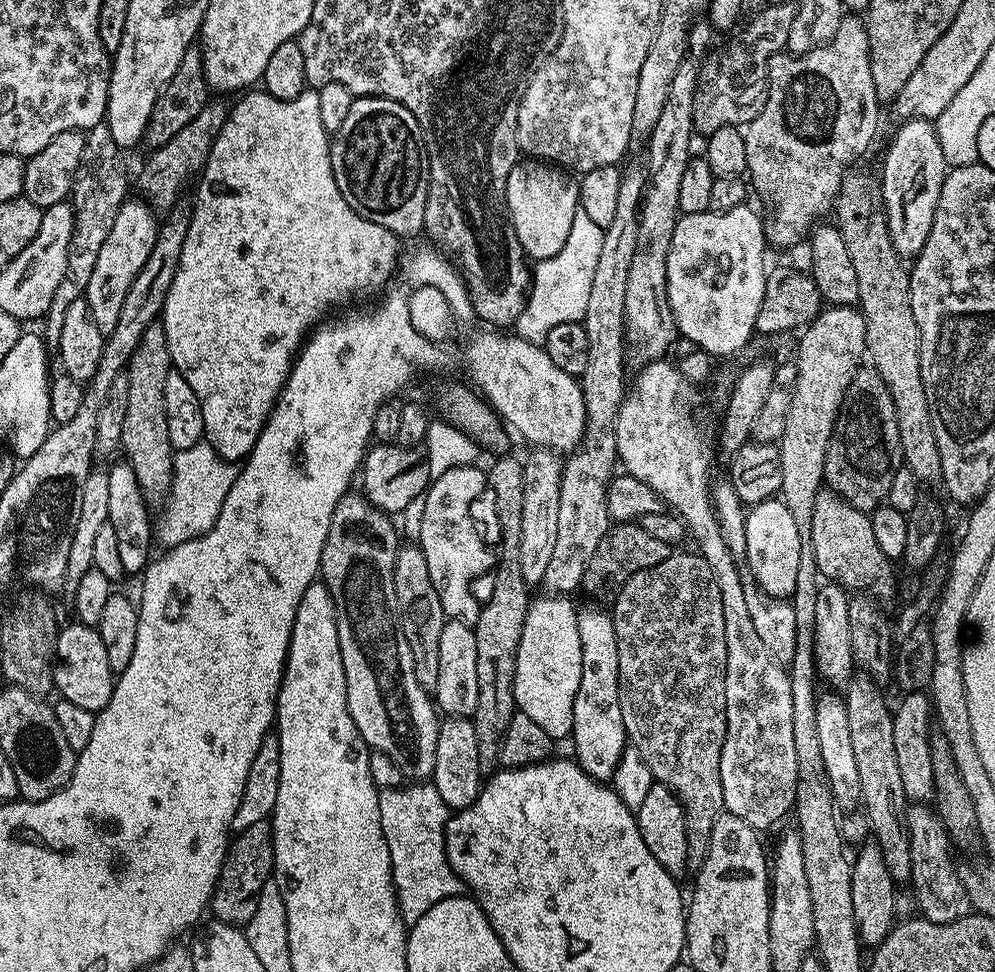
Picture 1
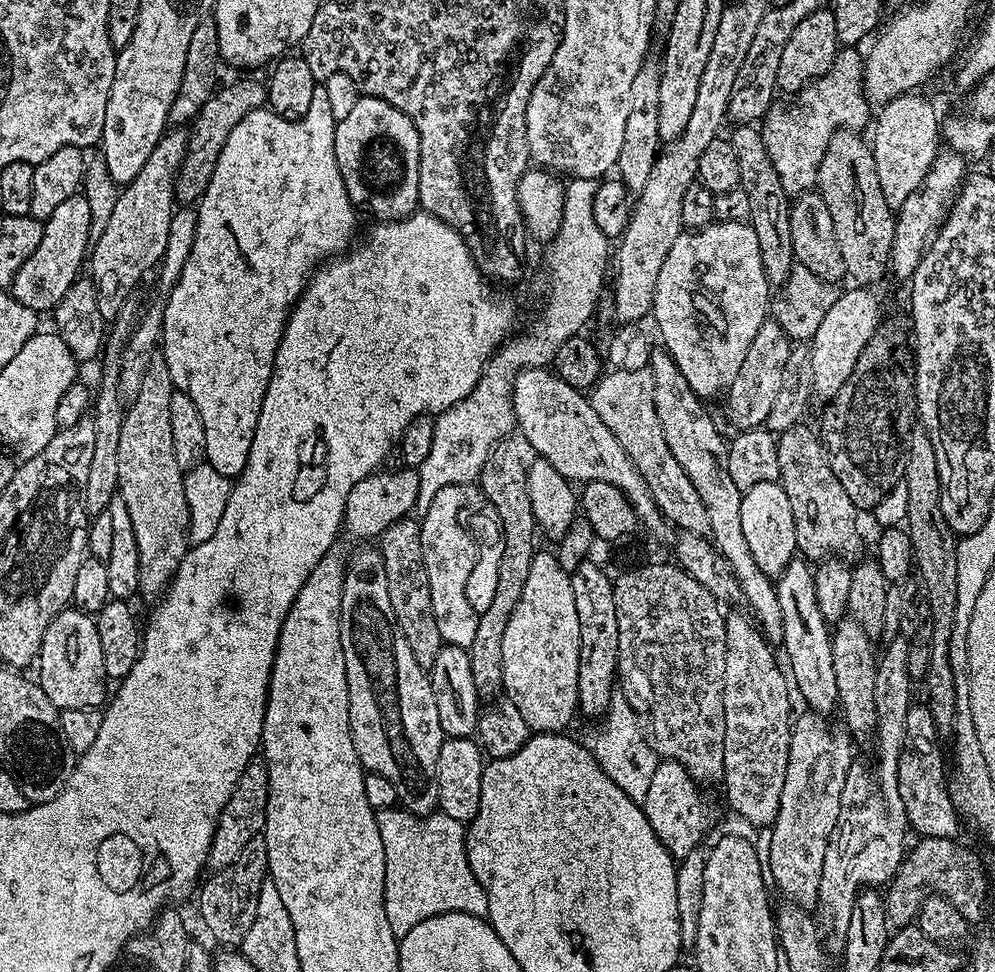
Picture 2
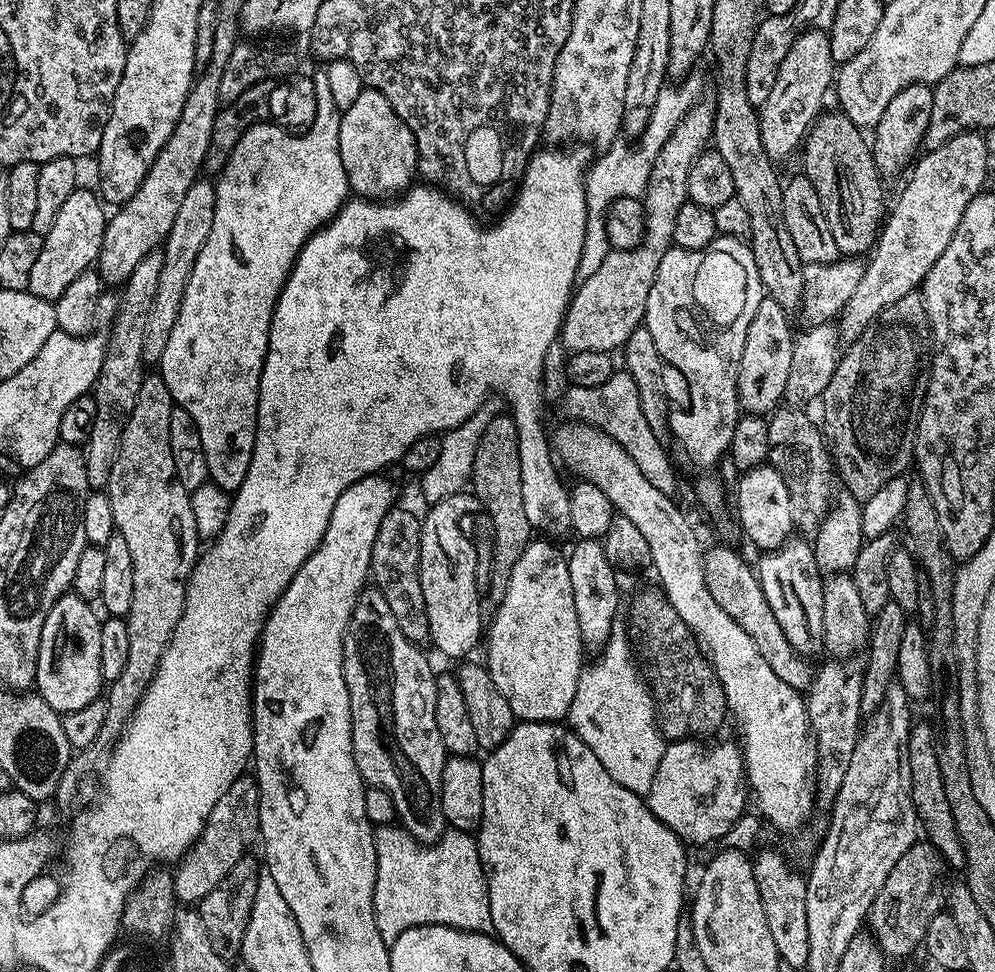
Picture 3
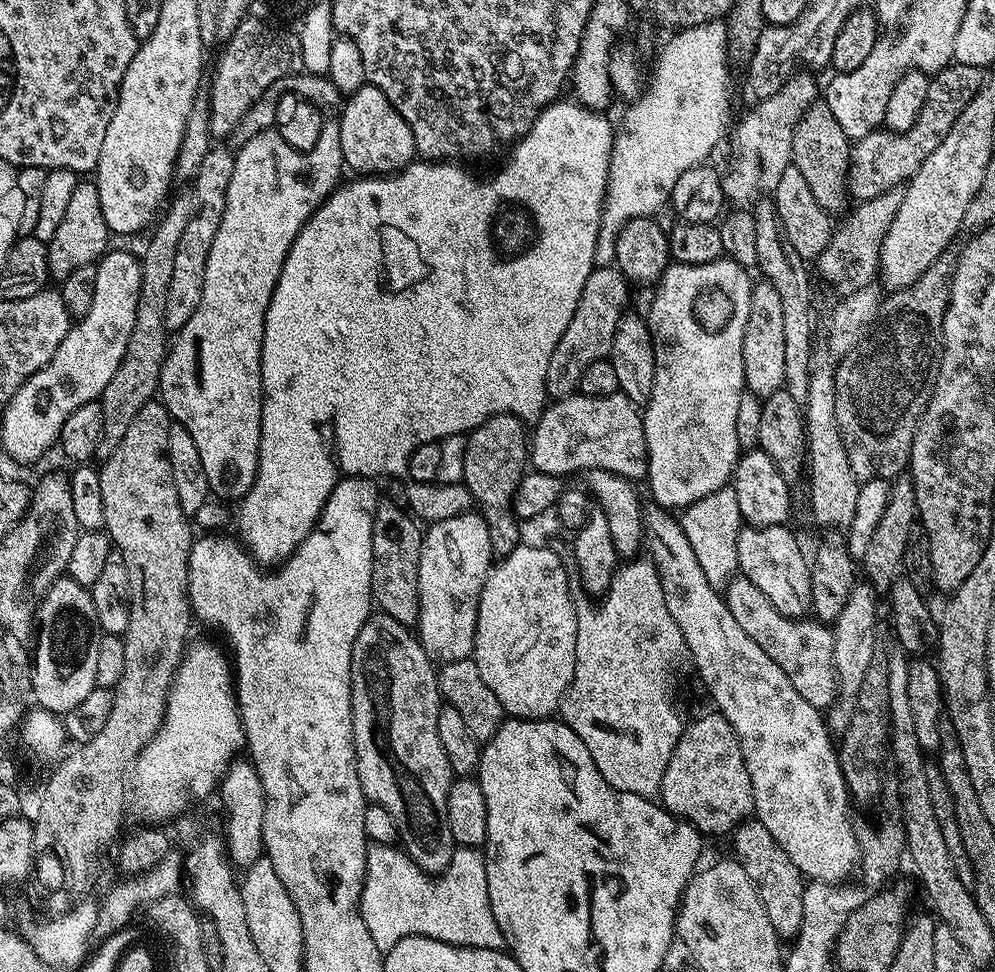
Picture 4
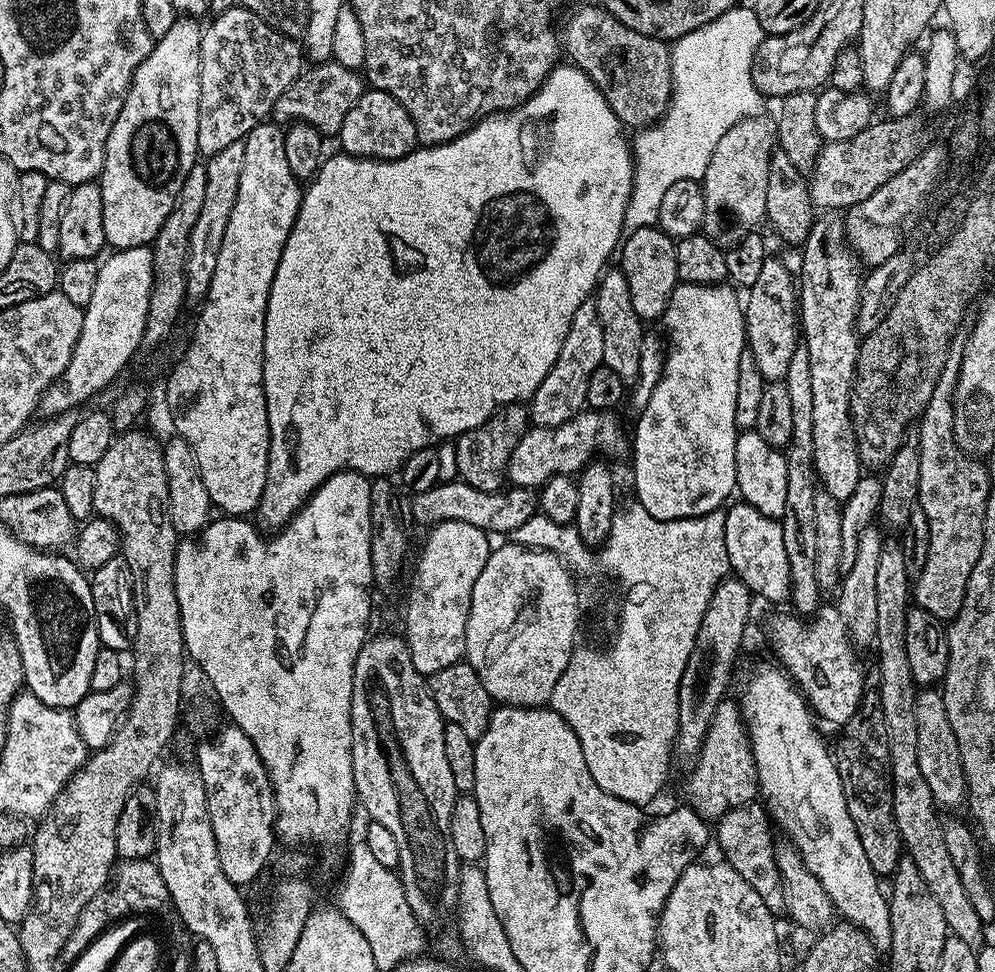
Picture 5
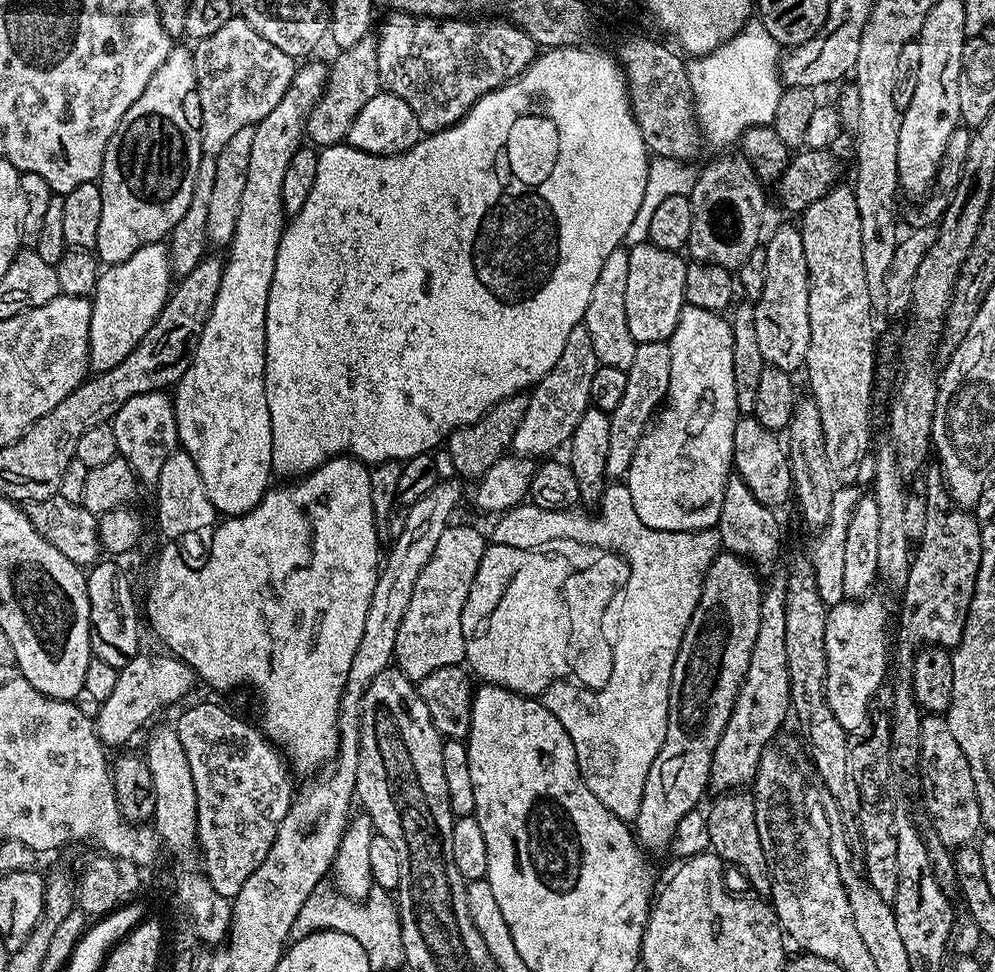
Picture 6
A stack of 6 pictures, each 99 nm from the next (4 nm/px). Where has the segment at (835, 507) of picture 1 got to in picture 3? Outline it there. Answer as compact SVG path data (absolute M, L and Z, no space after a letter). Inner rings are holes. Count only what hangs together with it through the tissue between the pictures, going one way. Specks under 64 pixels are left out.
M781 406L767 417L767 463L782 474L786 490L790 490L790 518L792 527L800 534L816 533L826 518L834 495L834 472L830 450L821 429L807 416L807 411L796 406ZM808 532L808 533L804 533Z

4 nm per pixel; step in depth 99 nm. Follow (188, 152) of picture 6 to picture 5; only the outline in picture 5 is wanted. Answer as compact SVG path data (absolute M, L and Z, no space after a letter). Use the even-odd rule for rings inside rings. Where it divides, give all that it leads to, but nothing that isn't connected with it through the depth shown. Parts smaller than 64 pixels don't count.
M178 18L174 22L174 26L170 26L170 30L166 34L162 34L162 38L153 43L150 54L146 54L146 58L142 62L142 66L138 66L138 70L132 79L132 85L128 88L128 93L124 99L122 110L118 114L118 118L114 122L114 126L110 130L110 138L106 142L106 154L104 155L104 169L101 170L98 177L98 183L102 190L102 230L104 231L104 242L109 249L119 250L122 248L142 248L151 245L153 238L158 234L158 230L162 230L162 222L166 222L166 218L170 218L170 210L174 210L174 206L180 197L182 190L182 182L186 182L186 174L190 174L190 170L198 163L198 118L200 117L200 37L202 28L195 19Z

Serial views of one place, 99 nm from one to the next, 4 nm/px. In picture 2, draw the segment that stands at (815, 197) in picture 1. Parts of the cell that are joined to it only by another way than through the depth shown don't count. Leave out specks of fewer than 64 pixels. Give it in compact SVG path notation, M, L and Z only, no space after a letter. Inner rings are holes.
M841 47L836 54L832 68L822 74L817 80L805 86L795 97L796 100L789 108L773 106L764 115L760 137L764 139L766 154L770 154L770 162L778 172L785 192L795 198L802 192L816 188L816 175L822 166L822 158L826 154L826 146L830 146L830 138L841 130L860 130L868 120L870 101L864 91L864 61L861 53L855 47Z

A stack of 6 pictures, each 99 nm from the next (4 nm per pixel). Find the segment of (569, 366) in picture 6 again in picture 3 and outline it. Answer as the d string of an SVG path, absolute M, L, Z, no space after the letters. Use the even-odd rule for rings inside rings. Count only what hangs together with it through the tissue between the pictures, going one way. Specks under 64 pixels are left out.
M698 102L684 115L670 138L666 138L666 146L654 162L648 190L642 197L646 218L644 241L630 250L609 251L606 262L602 262L590 278L577 283L558 337L559 343L564 343L569 353L582 350L615 353L615 348L616 351L623 349L633 330L643 325L650 286L654 286L662 258L673 247L674 220L688 200L687 179L691 167L701 152L709 147L712 138L714 108L711 103L704 103Z

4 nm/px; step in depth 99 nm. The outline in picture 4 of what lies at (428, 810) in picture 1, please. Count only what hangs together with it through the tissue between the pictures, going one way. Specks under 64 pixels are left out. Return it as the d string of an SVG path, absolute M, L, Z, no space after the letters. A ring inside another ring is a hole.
M369 843L359 910L362 922L366 922L366 930L370 930L370 938L374 938L374 946L378 946L382 954L398 946L398 942L402 942L402 938L407 936L425 936L438 942L446 942L450 946L463 948L500 950L505 947L502 930L498 922L494 922L494 914L490 910L490 894L486 886L486 862L483 851L478 848L457 847L453 851L448 867L443 872L432 875L423 872L408 857L403 847L396 844Z

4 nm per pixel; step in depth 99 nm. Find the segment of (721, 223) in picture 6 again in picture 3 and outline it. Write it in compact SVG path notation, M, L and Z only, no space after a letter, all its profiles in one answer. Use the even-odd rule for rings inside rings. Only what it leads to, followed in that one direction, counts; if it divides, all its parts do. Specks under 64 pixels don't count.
M816 30L801 32L794 46L786 50L786 58L782 58L782 66L778 66L778 78L774 78L770 98L766 98L766 102L758 108L762 146L773 162L780 162L783 156L790 155L795 148L797 151L803 145L809 128L825 107L824 95L829 94L834 84L829 33L812 31Z

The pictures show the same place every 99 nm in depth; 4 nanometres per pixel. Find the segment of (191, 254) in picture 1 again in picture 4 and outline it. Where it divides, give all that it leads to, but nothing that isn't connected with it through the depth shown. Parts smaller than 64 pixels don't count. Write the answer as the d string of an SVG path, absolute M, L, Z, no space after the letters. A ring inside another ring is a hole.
M324 127L318 138L318 146L309 152L299 152L282 138L282 134L275 130L259 132L250 138L235 153L234 175L230 177L230 190L226 190L226 210L222 210L222 226L218 226L218 234L214 234L214 246L210 246L210 258L206 258L206 278L202 282L202 298L198 302L198 310L190 314L190 322L181 326L179 332L175 333L168 349L168 356L162 366L160 375L160 386L158 389L159 399L162 401L169 417L175 423L186 426L194 437L194 443L198 445L198 455L202 458L202 466L206 470L206 482L213 497L224 502L239 502L250 490L250 486L256 477L258 470L258 458L260 457L260 427L262 426L262 406L264 405L264 387L262 386L262 338L264 337L264 323L266 322L266 310L270 306L270 298L276 289L278 278L282 274L282 266L288 257L290 246L294 238L302 230L305 222L323 206L324 200L332 192L335 192L341 183L340 175L346 172L344 155L342 154L342 138L339 131L331 127Z

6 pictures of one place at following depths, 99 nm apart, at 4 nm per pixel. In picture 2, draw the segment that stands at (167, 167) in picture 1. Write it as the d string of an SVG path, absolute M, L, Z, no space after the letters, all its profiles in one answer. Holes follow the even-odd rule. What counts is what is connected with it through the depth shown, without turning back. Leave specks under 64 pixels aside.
M236 80L233 84L217 87L212 97L202 106L198 115L191 121L188 133L188 153L176 172L176 200L181 205L192 206L200 199L200 195L210 186L210 178L214 174L214 166L218 162L218 154L222 154L222 146L226 146L226 138L230 138L230 130L246 118L252 108L262 108L266 104L266 88L256 80Z

